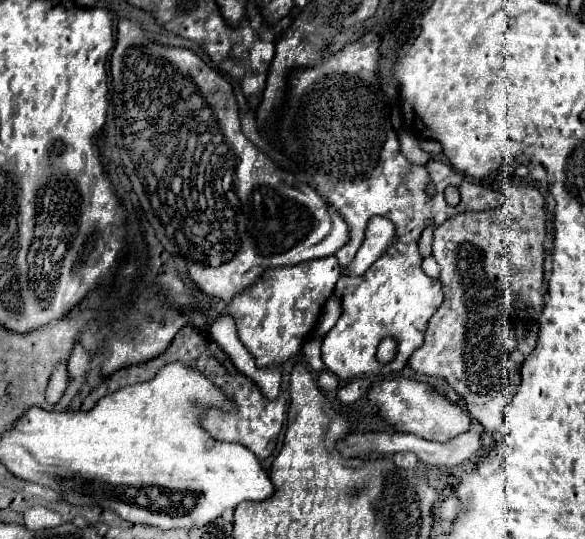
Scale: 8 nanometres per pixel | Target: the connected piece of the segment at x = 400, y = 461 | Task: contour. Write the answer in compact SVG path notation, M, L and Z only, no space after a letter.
M399 453L399 455L393 455L393 463L399 469L413 469L417 463L417 457L411 453Z

